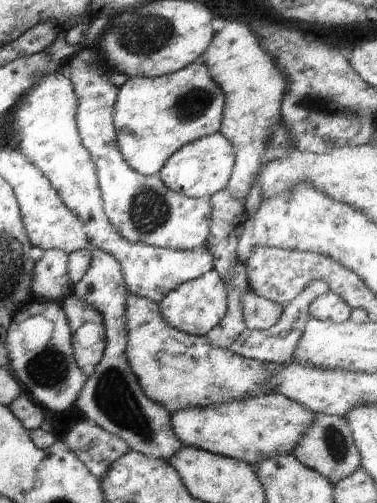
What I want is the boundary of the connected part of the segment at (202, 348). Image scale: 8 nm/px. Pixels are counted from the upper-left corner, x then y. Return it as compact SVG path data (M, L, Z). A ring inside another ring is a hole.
M129 293L126 303L127 359L142 390L149 399L161 404L172 414L182 409L221 405L226 401L241 401L246 397L274 393L271 390L267 364L235 355L229 348L214 347L204 336L191 335L170 326L153 300Z

